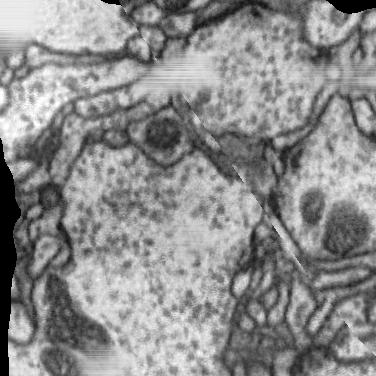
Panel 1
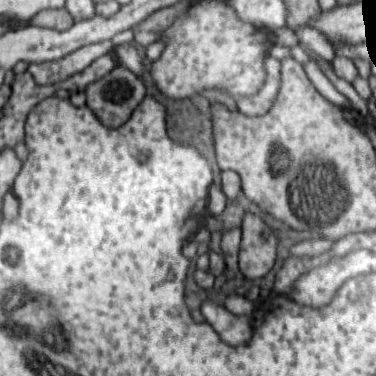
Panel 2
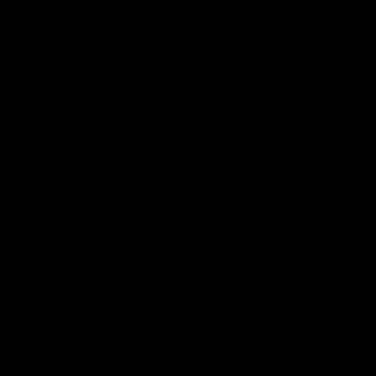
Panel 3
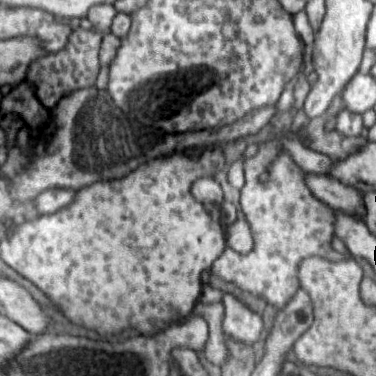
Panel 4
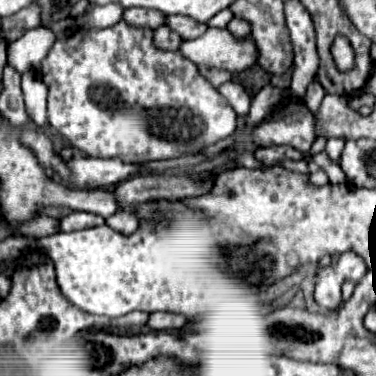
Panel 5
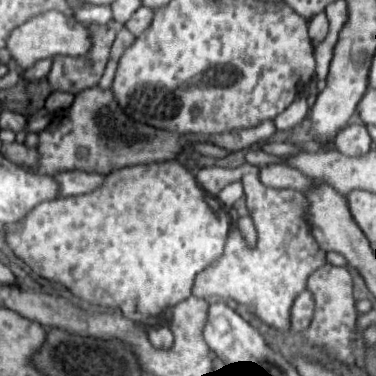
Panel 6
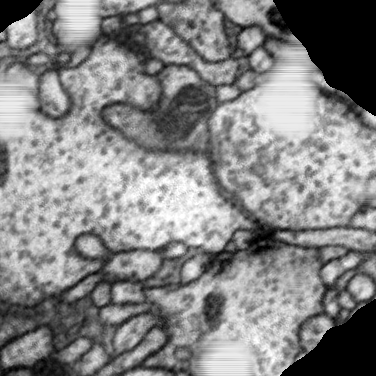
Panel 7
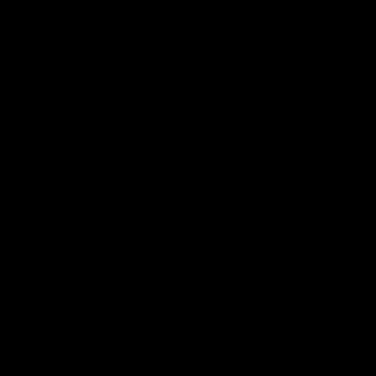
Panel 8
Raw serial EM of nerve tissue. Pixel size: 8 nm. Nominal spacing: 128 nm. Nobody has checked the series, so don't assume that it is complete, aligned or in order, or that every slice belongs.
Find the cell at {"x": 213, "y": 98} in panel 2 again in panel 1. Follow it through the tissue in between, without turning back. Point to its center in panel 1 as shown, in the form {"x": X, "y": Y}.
{"x": 276, "y": 158}

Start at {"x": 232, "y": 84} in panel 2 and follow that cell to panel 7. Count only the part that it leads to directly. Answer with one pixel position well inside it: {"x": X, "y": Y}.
{"x": 294, "y": 158}

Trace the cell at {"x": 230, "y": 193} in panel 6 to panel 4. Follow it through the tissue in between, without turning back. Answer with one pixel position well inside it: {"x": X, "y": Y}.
{"x": 236, "y": 175}

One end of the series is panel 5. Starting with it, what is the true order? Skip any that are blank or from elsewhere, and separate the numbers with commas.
5, 6, 4, 7, 1, 2

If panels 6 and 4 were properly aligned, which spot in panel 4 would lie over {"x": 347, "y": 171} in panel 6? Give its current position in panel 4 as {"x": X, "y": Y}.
{"x": 343, "y": 161}

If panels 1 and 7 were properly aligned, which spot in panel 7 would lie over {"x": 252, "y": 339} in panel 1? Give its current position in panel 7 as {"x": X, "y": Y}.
{"x": 95, "y": 301}

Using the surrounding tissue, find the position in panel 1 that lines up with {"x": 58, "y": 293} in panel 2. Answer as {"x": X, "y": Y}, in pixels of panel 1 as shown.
{"x": 99, "y": 330}

